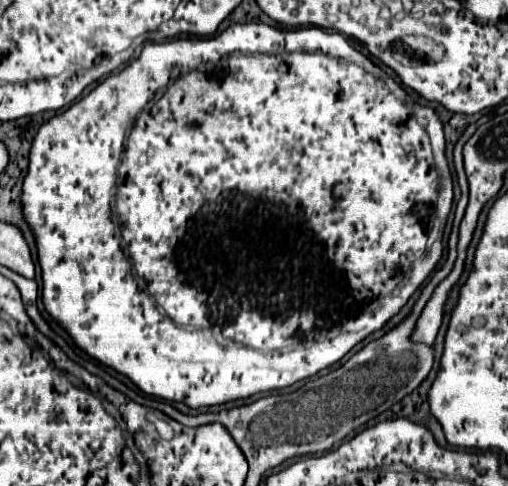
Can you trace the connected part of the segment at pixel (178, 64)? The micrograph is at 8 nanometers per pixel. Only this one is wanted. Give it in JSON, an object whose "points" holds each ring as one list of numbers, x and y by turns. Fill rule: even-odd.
{"points":[[253,22,233,24,219,36,207,40,187,38,161,44,145,44,141,56,135,62,103,80,93,92,75,102,63,114,47,120,39,128,31,146,21,204,23,218,35,236,43,278,43,306,49,316,65,328,65,332,81,350,85,350,101,364,127,376,145,394,169,402,183,402,189,408,221,406,225,402,251,398,253,394,289,388,291,384,311,378,339,362,359,342,369,338,373,332,379,332,421,288,423,280,431,274,441,258,441,238,447,218,439,218,439,240,433,244,433,248,427,248,427,226,439,202,441,190,451,190,449,206,453,204,453,178,445,158,443,122,437,112,429,106,415,108,415,114,421,114,421,124,417,124,405,100,389,88,387,82,391,80,383,74,375,76,373,72,367,72,367,68,375,68,375,64,351,48,339,32,329,32,317,26,303,30,279,30],[121,152,123,162,117,168],[113,184,117,186,115,214,119,220,119,230,111,222],[135,276,147,282,147,290,137,286],[159,306,163,308,165,316,159,314]]}

